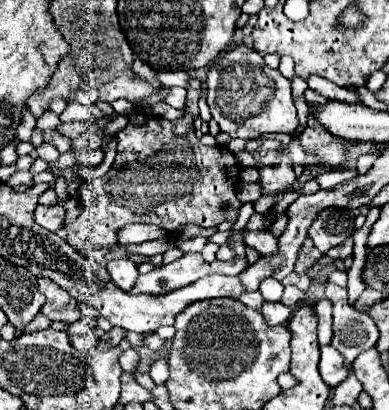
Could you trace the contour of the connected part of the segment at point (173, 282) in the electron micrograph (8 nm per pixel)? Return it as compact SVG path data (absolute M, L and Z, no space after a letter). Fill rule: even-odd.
M200 252L184 254L182 258L164 264L162 268L154 268L148 274L140 274L130 293L166 294L214 272L224 272L226 276L238 276L246 268L248 268L246 258L234 258L230 262L220 262L220 260L206 262Z

